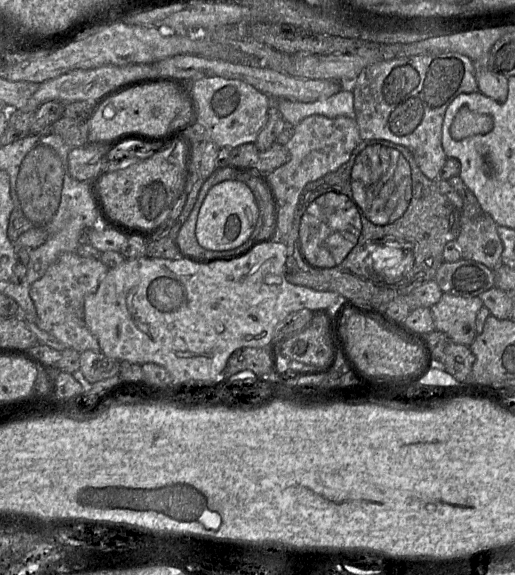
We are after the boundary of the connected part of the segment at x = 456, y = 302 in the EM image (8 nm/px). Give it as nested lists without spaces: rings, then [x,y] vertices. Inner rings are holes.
[[[443,292],[440,300],[430,307],[435,329],[443,332],[449,341],[469,346],[476,334],[476,315],[483,306],[479,296],[460,296]]]

